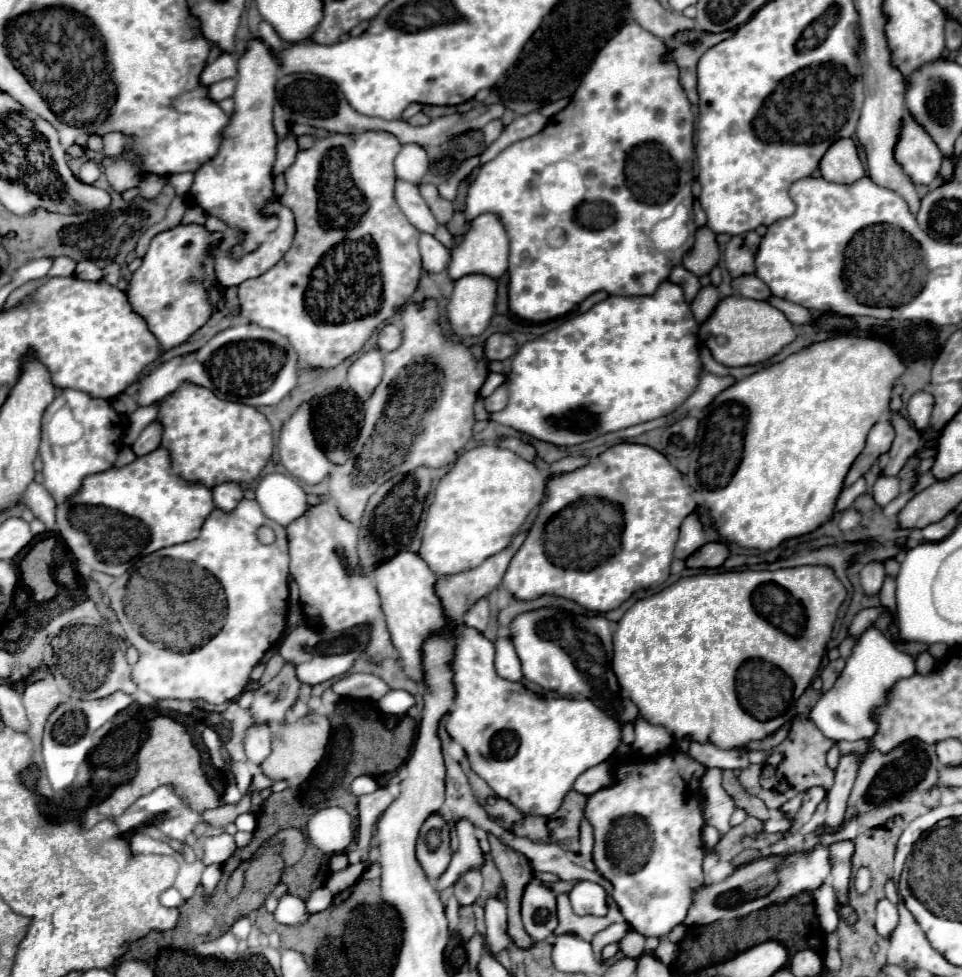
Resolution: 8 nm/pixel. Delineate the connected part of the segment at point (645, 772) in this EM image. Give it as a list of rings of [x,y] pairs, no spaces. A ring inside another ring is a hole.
[[[669,752],[655,758],[633,758],[617,768],[617,782],[589,796],[585,816],[595,828],[593,864],[613,884],[613,898],[625,920],[643,936],[665,938],[675,926],[685,922],[691,906],[691,894],[703,884],[703,842],[701,828],[705,824],[699,810],[699,780],[705,766],[685,752]]]

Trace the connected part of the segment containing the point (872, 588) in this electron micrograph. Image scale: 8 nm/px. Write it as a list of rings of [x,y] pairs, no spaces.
[[[871,562],[871,564],[865,564],[861,568],[861,588],[865,590],[867,596],[873,596],[873,594],[879,594],[881,586],[883,586],[883,580],[885,580],[885,570],[883,570],[883,564],[881,562]]]

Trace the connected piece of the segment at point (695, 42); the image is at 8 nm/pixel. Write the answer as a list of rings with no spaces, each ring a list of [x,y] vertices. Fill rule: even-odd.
[[[689,30],[673,36],[667,40],[667,46],[671,48],[671,58],[681,68],[681,84],[691,100],[691,104],[697,104],[697,78],[695,78],[695,64],[699,62],[701,54],[705,50],[713,48],[717,42],[723,42],[725,38],[731,38],[735,32],[721,32],[721,34],[707,34],[701,30]]]

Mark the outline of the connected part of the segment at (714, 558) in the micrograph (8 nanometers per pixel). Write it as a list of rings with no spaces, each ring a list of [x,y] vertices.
[[[711,542],[701,546],[701,550],[697,550],[695,554],[691,554],[685,564],[687,568],[719,568],[729,556],[729,550],[719,544],[719,542]]]

